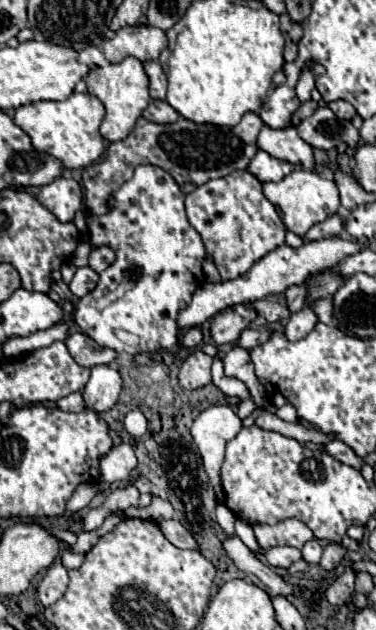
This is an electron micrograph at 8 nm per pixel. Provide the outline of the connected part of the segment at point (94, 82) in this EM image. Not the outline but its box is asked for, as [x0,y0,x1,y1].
[84,56,150,142]

